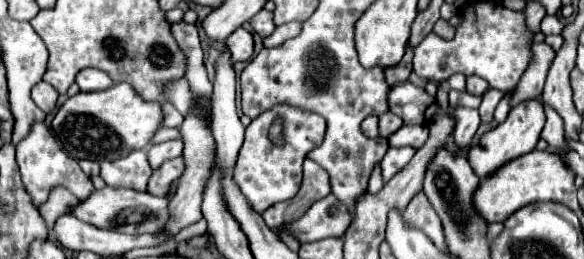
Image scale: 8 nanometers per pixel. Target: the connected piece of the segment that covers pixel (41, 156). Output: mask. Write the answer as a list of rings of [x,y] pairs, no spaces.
[[[36,122],[32,126],[32,132],[16,146],[16,162],[18,162],[18,168],[20,168],[20,174],[22,174],[22,184],[26,188],[26,192],[30,194],[32,198],[32,204],[36,208],[40,208],[50,192],[56,188],[56,186],[62,186],[66,188],[68,192],[72,192],[78,200],[80,198],[88,198],[88,194],[92,194],[94,186],[92,186],[92,180],[82,172],[82,168],[78,166],[78,162],[74,158],[70,158],[60,142],[52,136],[52,132],[48,130],[48,126],[44,122]]]

